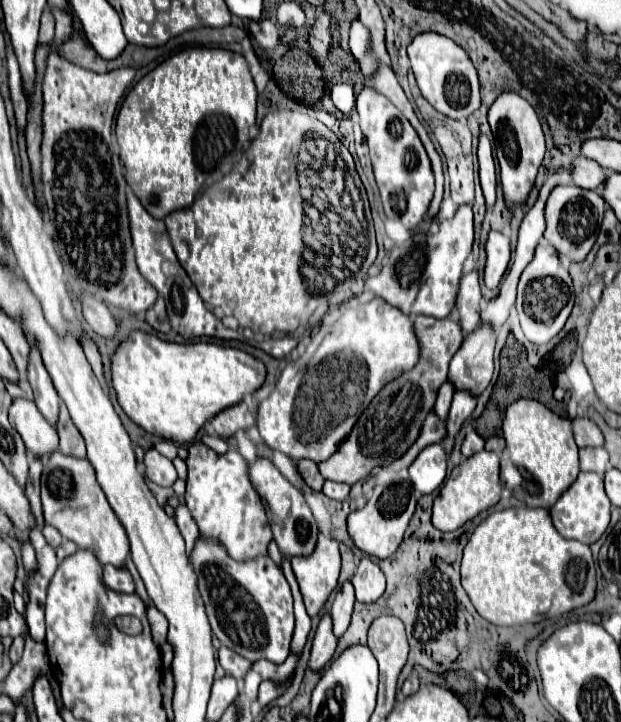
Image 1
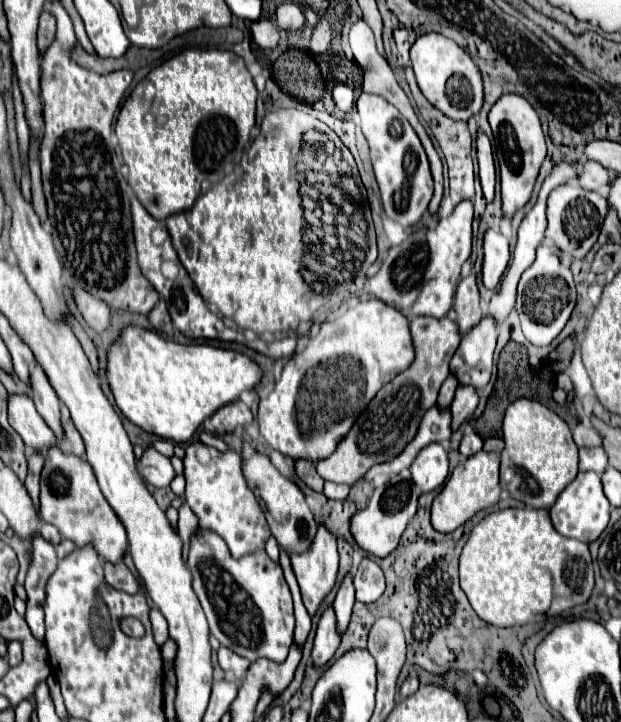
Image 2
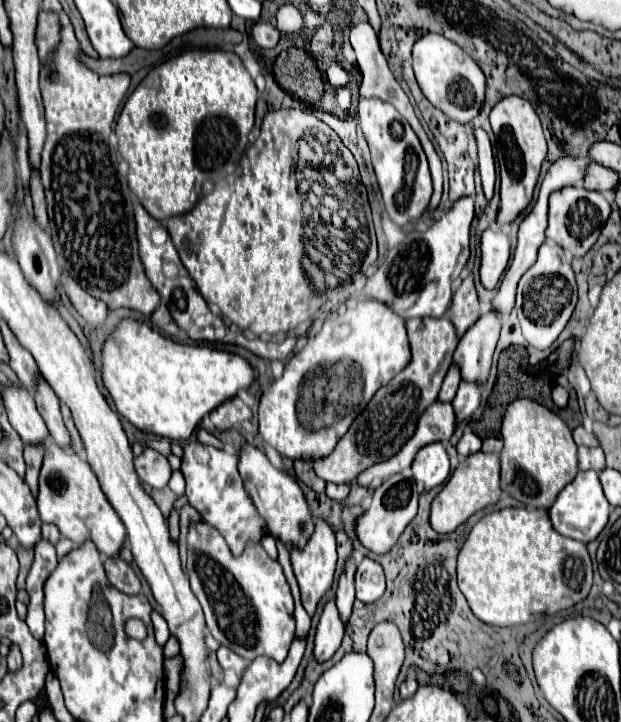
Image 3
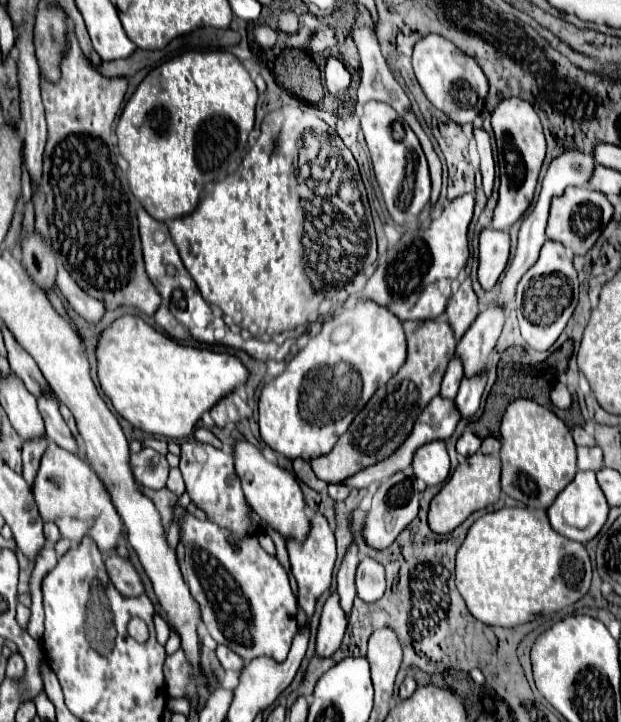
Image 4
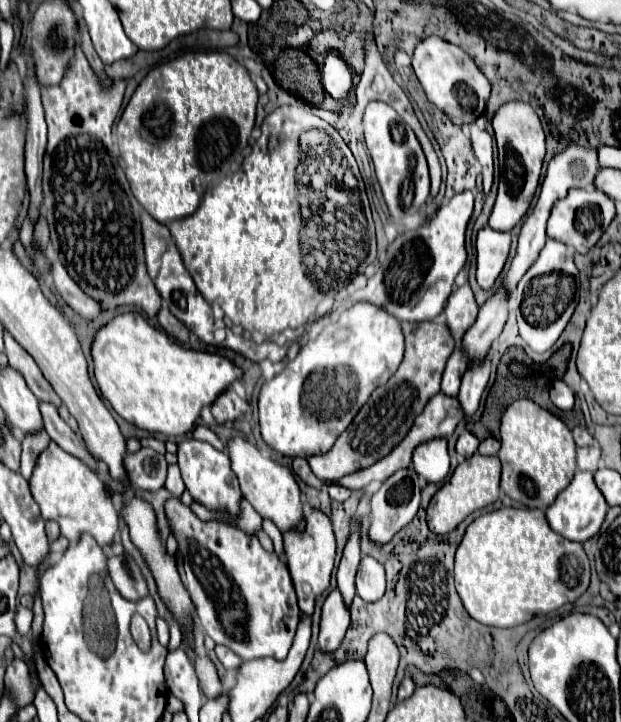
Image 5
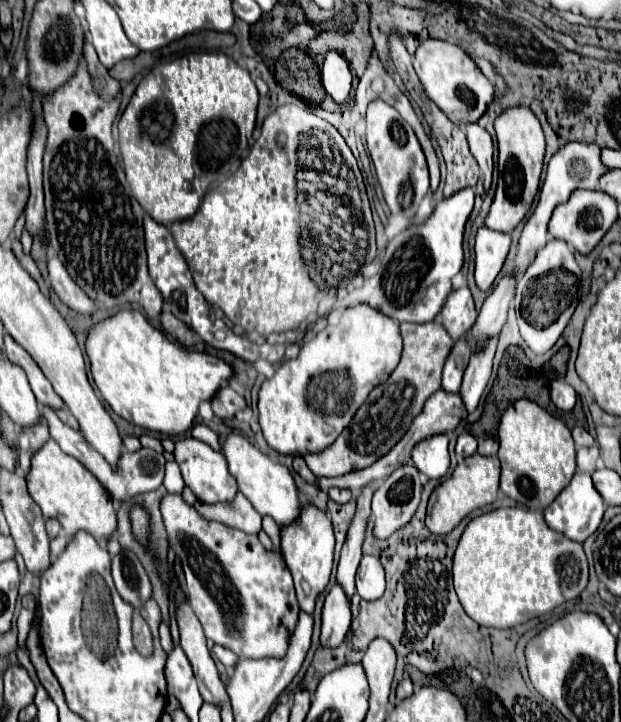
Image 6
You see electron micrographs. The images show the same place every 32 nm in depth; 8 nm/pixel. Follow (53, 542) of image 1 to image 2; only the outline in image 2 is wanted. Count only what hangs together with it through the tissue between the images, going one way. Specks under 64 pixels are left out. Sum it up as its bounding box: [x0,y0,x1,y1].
[40,522,62,546]

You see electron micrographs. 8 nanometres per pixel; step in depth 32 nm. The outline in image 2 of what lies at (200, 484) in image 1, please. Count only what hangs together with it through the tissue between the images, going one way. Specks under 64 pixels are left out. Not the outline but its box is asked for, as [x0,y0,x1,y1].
[184,440,272,558]

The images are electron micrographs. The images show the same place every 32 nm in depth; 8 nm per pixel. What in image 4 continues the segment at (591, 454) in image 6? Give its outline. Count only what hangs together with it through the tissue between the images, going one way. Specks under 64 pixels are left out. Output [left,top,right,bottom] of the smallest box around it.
[578,446,602,470]

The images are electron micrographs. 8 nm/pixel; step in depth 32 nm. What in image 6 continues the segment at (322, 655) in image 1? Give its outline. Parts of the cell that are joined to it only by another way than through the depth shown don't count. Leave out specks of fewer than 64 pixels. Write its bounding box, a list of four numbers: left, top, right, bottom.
[320,584,350,648]

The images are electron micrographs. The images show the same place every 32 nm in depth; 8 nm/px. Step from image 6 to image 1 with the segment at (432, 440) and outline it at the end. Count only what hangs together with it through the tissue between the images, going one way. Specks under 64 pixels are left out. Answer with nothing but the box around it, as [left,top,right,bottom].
[408,444,446,496]

